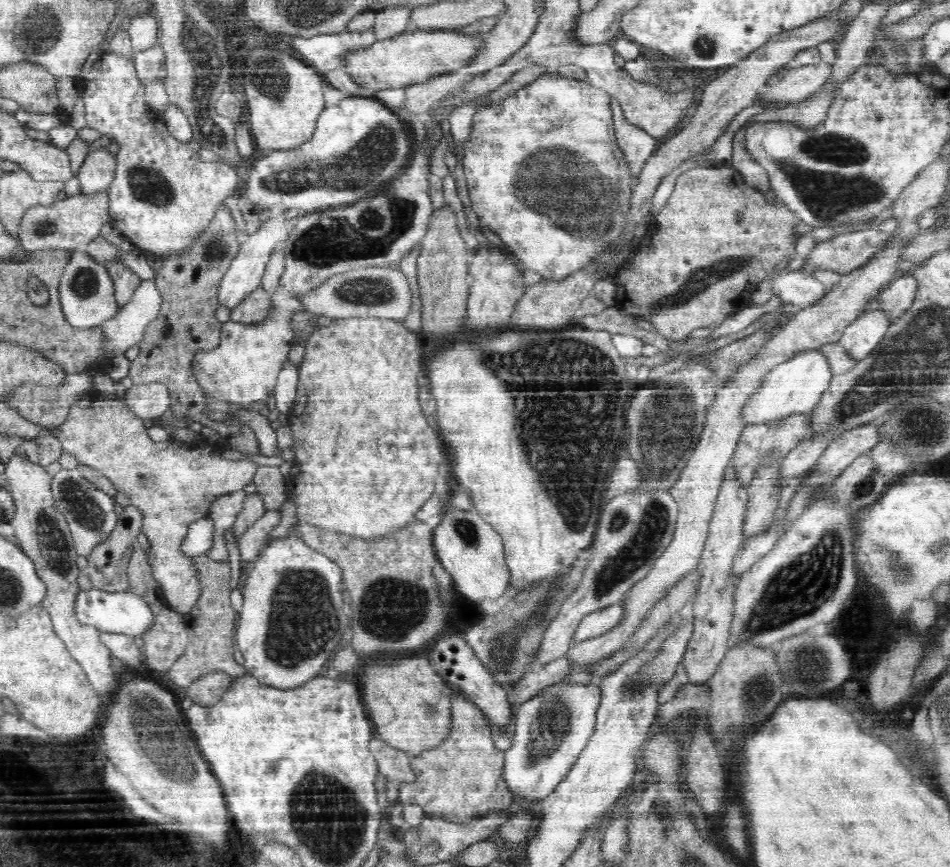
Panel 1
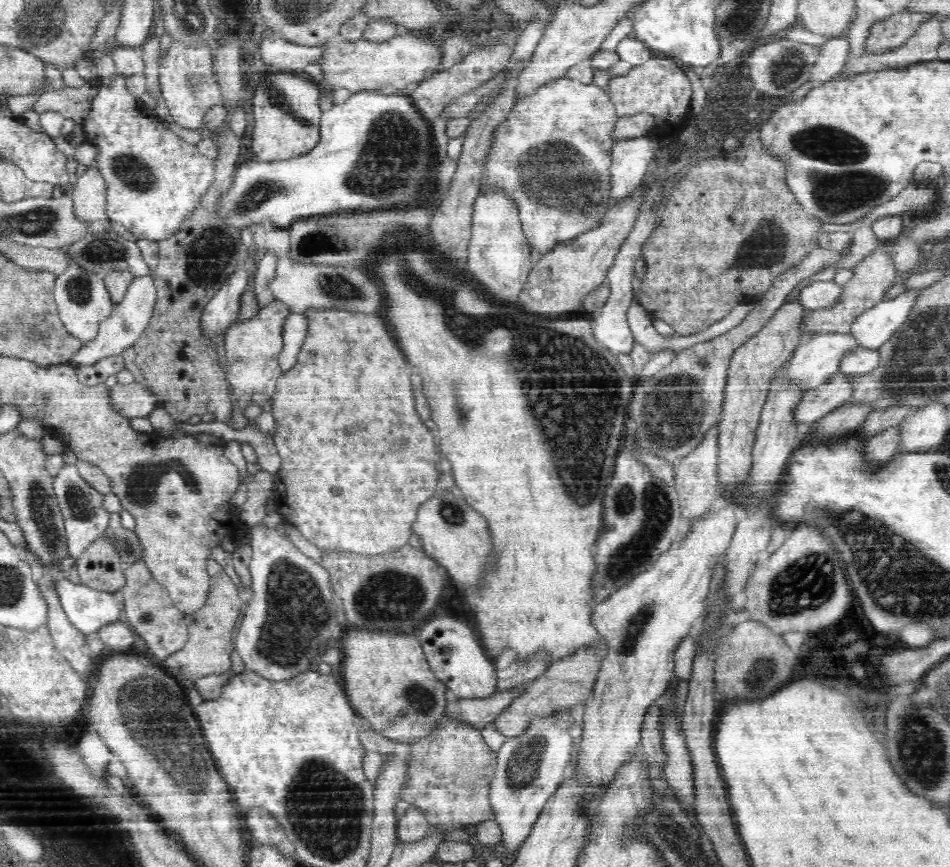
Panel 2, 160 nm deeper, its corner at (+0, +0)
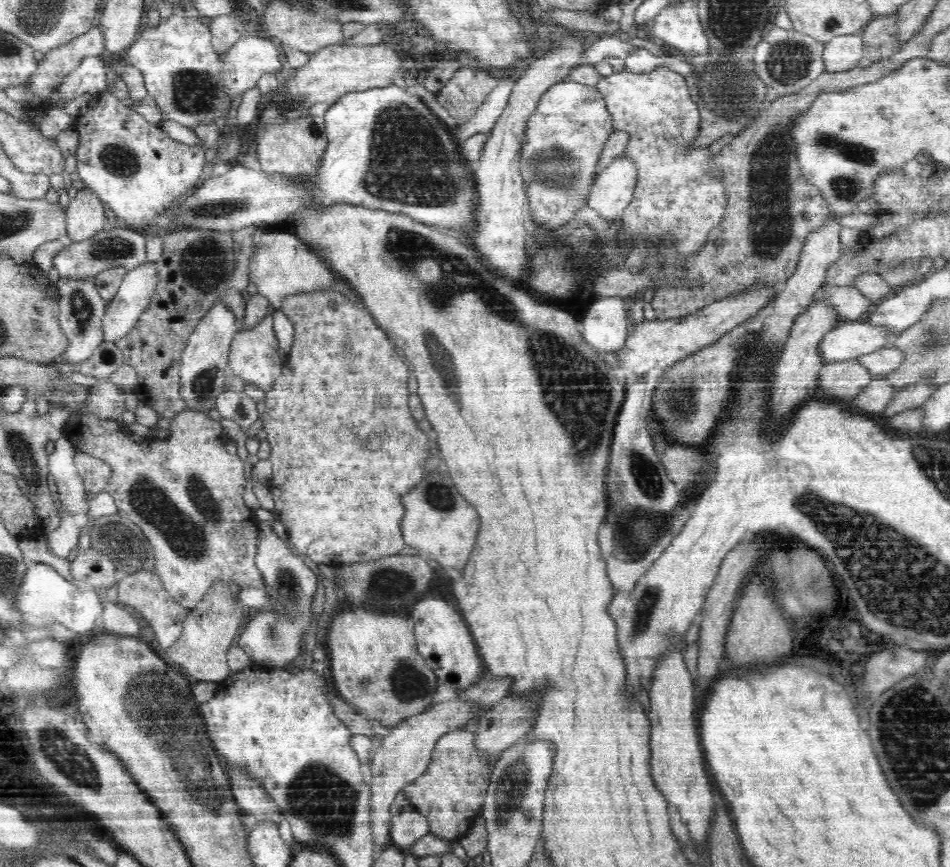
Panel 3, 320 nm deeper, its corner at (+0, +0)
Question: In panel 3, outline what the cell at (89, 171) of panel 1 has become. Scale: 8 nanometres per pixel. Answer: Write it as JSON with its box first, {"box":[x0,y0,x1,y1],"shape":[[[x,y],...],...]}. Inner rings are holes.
{"box":[67,186,107,243],"shape":[[[85,186],[83,191],[80,191],[70,201],[67,212],[67,236],[72,243],[81,242],[96,236],[98,231],[107,228],[107,218],[104,213],[102,200],[90,186]]]}

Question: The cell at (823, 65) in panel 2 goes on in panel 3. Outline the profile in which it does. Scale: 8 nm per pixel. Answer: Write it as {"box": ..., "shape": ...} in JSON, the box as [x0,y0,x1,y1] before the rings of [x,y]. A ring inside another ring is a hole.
{"box":[822,33,864,73],"shape":[[[860,33],[836,36],[825,43],[822,59],[825,70],[831,73],[856,68],[864,56],[864,41]]]}

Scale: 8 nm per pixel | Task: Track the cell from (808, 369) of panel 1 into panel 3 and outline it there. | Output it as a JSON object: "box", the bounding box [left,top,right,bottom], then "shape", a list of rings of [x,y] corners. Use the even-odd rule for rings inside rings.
{"box":[817,319,897,365],"shape":[[[842,319],[836,328],[827,332],[820,340],[818,351],[822,359],[817,365],[856,359],[863,354],[890,347],[897,335],[888,327],[872,325],[865,320]]]}

